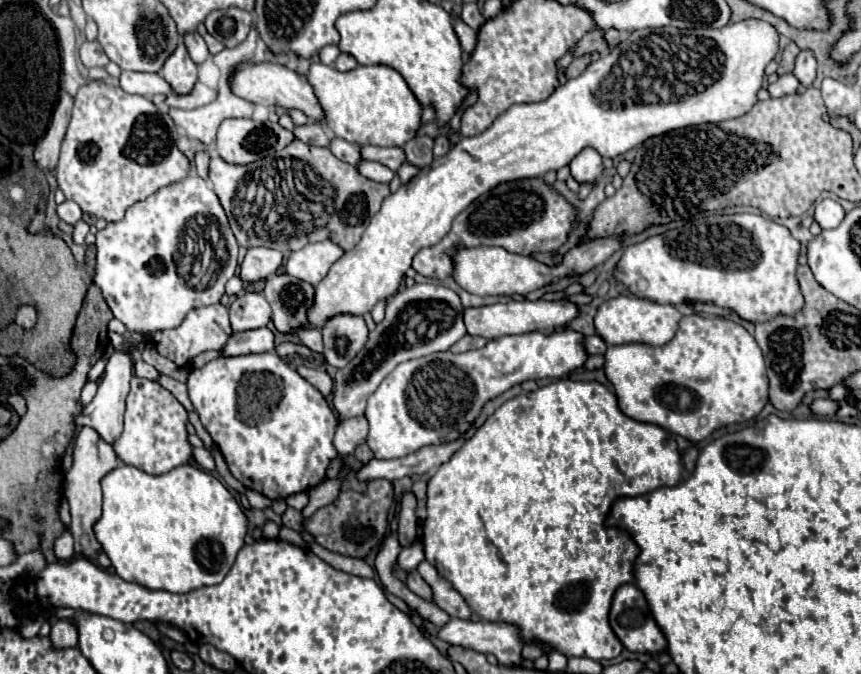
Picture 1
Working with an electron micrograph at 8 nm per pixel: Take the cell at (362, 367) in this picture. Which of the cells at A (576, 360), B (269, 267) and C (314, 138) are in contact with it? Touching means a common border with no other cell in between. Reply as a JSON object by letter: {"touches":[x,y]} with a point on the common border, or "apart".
{"A":{"touches":[395,367]},"B":"apart","C":"apart"}

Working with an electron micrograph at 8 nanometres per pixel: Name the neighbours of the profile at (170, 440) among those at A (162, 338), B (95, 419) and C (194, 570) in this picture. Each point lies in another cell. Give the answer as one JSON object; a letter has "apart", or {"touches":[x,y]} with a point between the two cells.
{"A":"apart","B":{"touches":[124,411]},"C":{"touches":[151,473]}}

